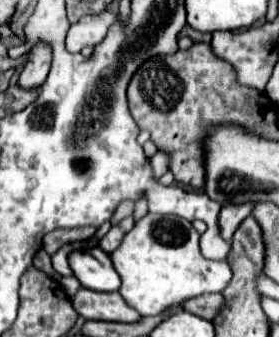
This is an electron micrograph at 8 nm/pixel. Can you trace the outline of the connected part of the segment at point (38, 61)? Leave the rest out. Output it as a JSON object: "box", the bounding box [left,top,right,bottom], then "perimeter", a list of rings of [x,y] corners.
{"box":[17,43,51,89],"perimeter":[[[37,43],[31,51],[31,59],[19,75],[17,85],[21,89],[37,89],[47,79],[51,67],[51,47],[47,43]]]}

